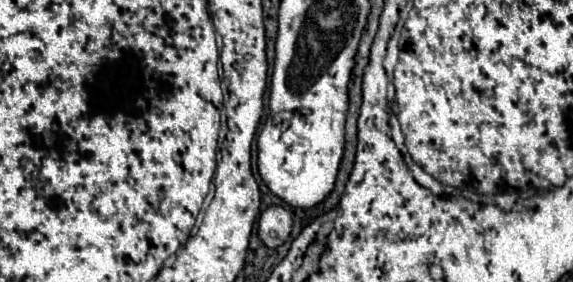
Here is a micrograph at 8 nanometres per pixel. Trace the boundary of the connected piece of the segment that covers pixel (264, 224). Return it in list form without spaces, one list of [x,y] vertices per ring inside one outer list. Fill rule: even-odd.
[[[270,206],[258,220],[258,232],[268,248],[284,244],[292,230],[292,214],[284,206]]]

